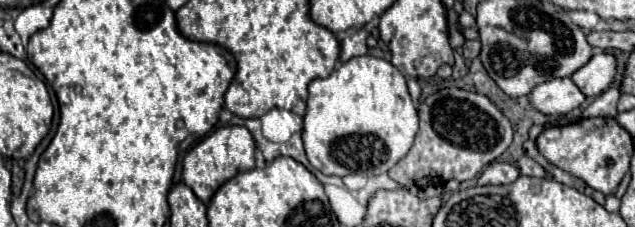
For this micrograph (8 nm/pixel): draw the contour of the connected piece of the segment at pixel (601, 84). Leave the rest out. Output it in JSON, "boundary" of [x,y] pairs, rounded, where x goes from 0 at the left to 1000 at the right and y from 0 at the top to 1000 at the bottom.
{"boundary":[[[943,229],[918,300],[912,300],[899,335],[899,352],[909,370],[909,388],[915,388],[915,405],[921,405],[921,423],[937,432],[950,396],[956,396],[956,379],[969,344],[969,317],[969,247]]]}

